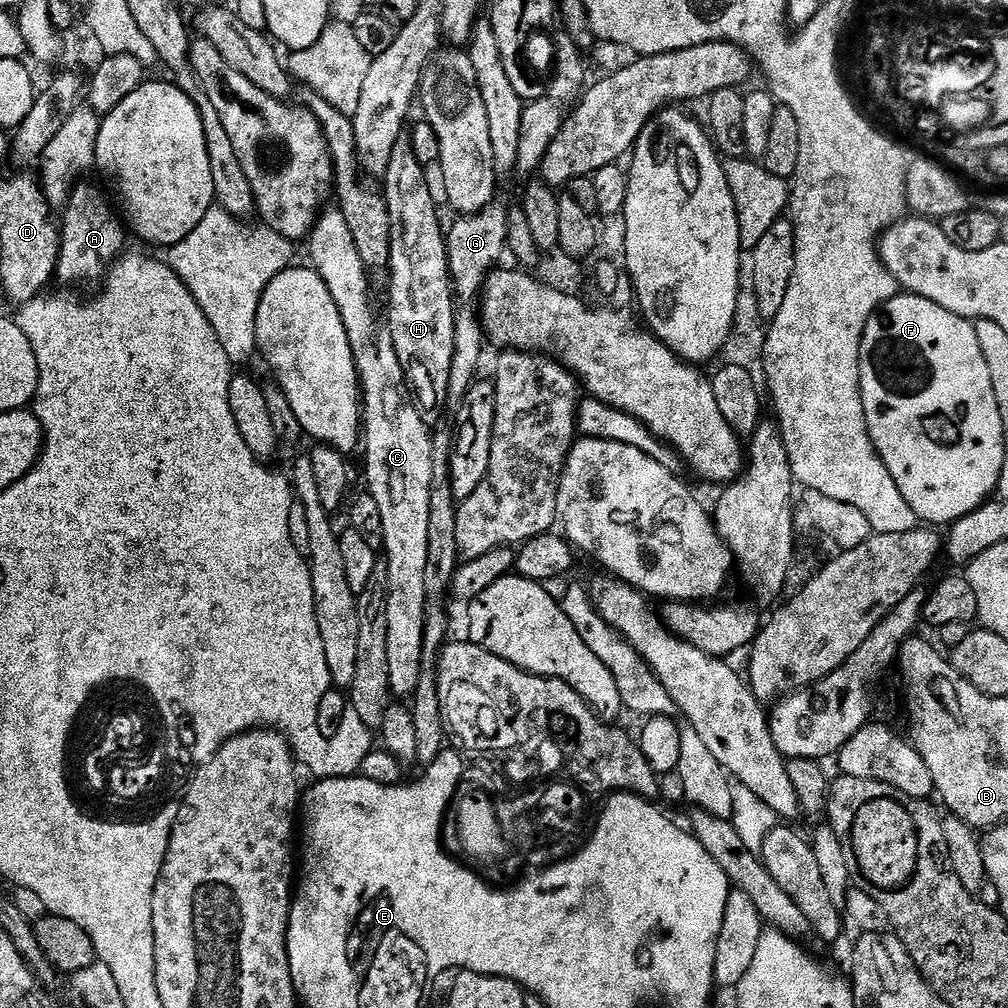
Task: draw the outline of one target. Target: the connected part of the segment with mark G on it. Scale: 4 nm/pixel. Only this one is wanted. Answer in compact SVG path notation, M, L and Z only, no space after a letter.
M499 202L487 204L481 212L461 215L447 229L448 269L452 275L452 291L459 305L454 322L454 362L450 370L448 399L459 402L468 392L468 387L477 379L480 368L480 355L484 352L486 337L481 325L472 317L472 308L468 303L475 301L478 289L489 272L493 271L506 256L508 247L508 208Z

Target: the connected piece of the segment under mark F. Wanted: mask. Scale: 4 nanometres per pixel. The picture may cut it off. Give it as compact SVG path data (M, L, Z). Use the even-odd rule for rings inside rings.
M898 294L890 298L868 319L866 330L862 334L860 393L870 438L886 470L890 470L890 478L894 478L898 490L902 490L902 498L906 498L910 510L914 510L917 521L928 526L940 526L936 524L951 526L966 514L978 510L999 489L1002 462L1006 459L1006 452L1004 452L1006 430L1002 426L1002 410L998 410L998 398L994 398L994 381L990 378L990 366L986 366L986 358L978 346L978 334L973 321L964 320L958 314L950 314L950 310L942 310L938 302L930 302L921 296Z

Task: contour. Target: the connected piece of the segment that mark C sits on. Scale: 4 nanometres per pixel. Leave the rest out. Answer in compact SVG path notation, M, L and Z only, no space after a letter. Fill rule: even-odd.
M332 206L321 211L319 221L307 237L308 256L311 267L316 269L316 273L326 282L326 290L330 290L330 296L334 298L334 304L338 306L338 312L342 314L342 322L346 326L346 336L350 338L352 347L352 357L356 363L356 373L360 375L360 391L362 393L362 453L364 452L364 472L368 475L367 495L378 502L378 510L382 510L382 534L384 535L383 555L386 554L388 565L388 601L386 602L386 650L388 652L388 664L390 666L390 686L392 695L396 698L412 698L418 690L418 682L422 671L422 646L424 645L424 627L426 626L426 606L428 605L428 595L426 594L426 557L429 548L429 527L430 527L430 486L434 478L434 462L432 454L432 432L428 428L429 421L423 412L420 411L410 389L408 381L404 379L402 362L398 362L398 354L392 348L392 339L387 334L376 333L376 316L372 313L372 296L368 293L368 279L370 273L368 267L362 262L362 254L358 254L358 246L354 246L354 237L350 235L350 226L346 226L346 218L340 213L339 207Z

